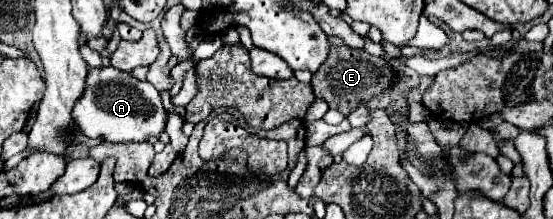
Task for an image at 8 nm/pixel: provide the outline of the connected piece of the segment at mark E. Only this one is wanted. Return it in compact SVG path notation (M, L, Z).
M330 38L328 58L318 68L318 72L312 74L312 82L310 82L316 98L324 100L330 108L348 116L360 102L368 102L372 96L390 88L392 82L394 82L394 72L390 68L390 60L394 56L396 58L400 56L400 48L396 48L388 42L382 42L382 44L386 48L386 56L384 58L374 58L368 52L350 50L346 44L338 42L338 38Z

